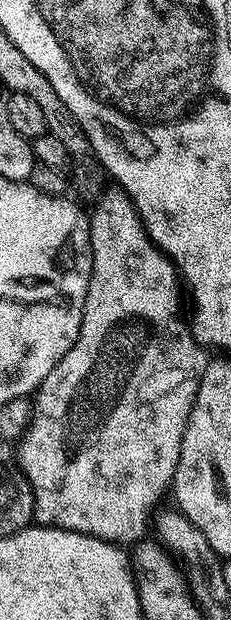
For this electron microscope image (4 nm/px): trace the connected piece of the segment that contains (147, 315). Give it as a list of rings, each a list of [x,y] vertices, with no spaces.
[[[111,186],[94,201],[90,209],[91,221],[91,277],[89,278],[89,290],[85,294],[85,310],[81,318],[81,330],[77,334],[77,342],[49,370],[49,374],[39,384],[33,393],[31,405],[31,420],[27,423],[23,435],[17,441],[17,463],[23,471],[23,477],[29,482],[35,499],[35,514],[33,517],[36,525],[44,528],[64,528],[77,534],[89,534],[93,538],[108,540],[111,544],[131,546],[142,541],[148,535],[149,525],[152,523],[151,511],[159,504],[163,495],[168,495],[169,489],[175,482],[175,471],[181,454],[181,442],[185,438],[185,426],[189,422],[189,414],[193,410],[193,402],[197,398],[197,390],[201,386],[201,378],[207,369],[209,352],[204,345],[198,344],[188,321],[183,320],[183,300],[179,297],[179,284],[181,288],[181,276],[176,264],[170,256],[162,251],[151,240],[135,203],[127,197],[127,193],[118,186]]]

